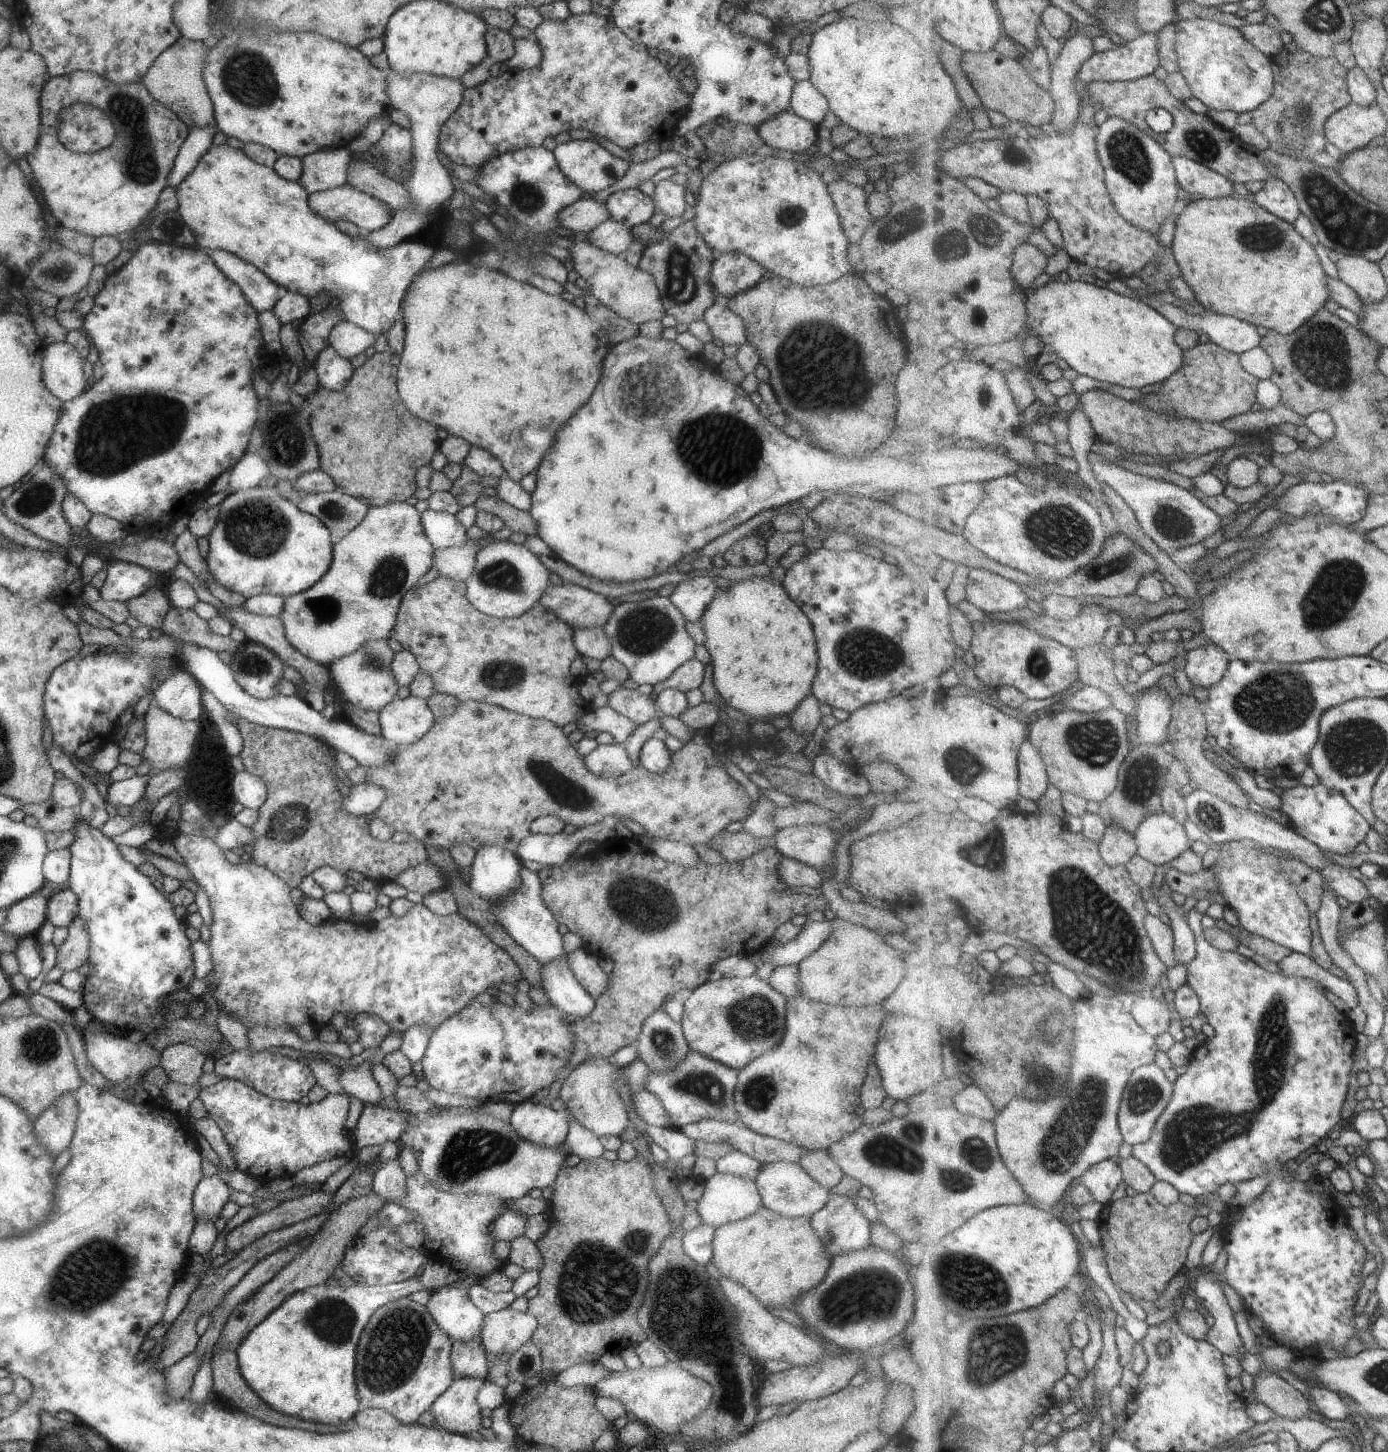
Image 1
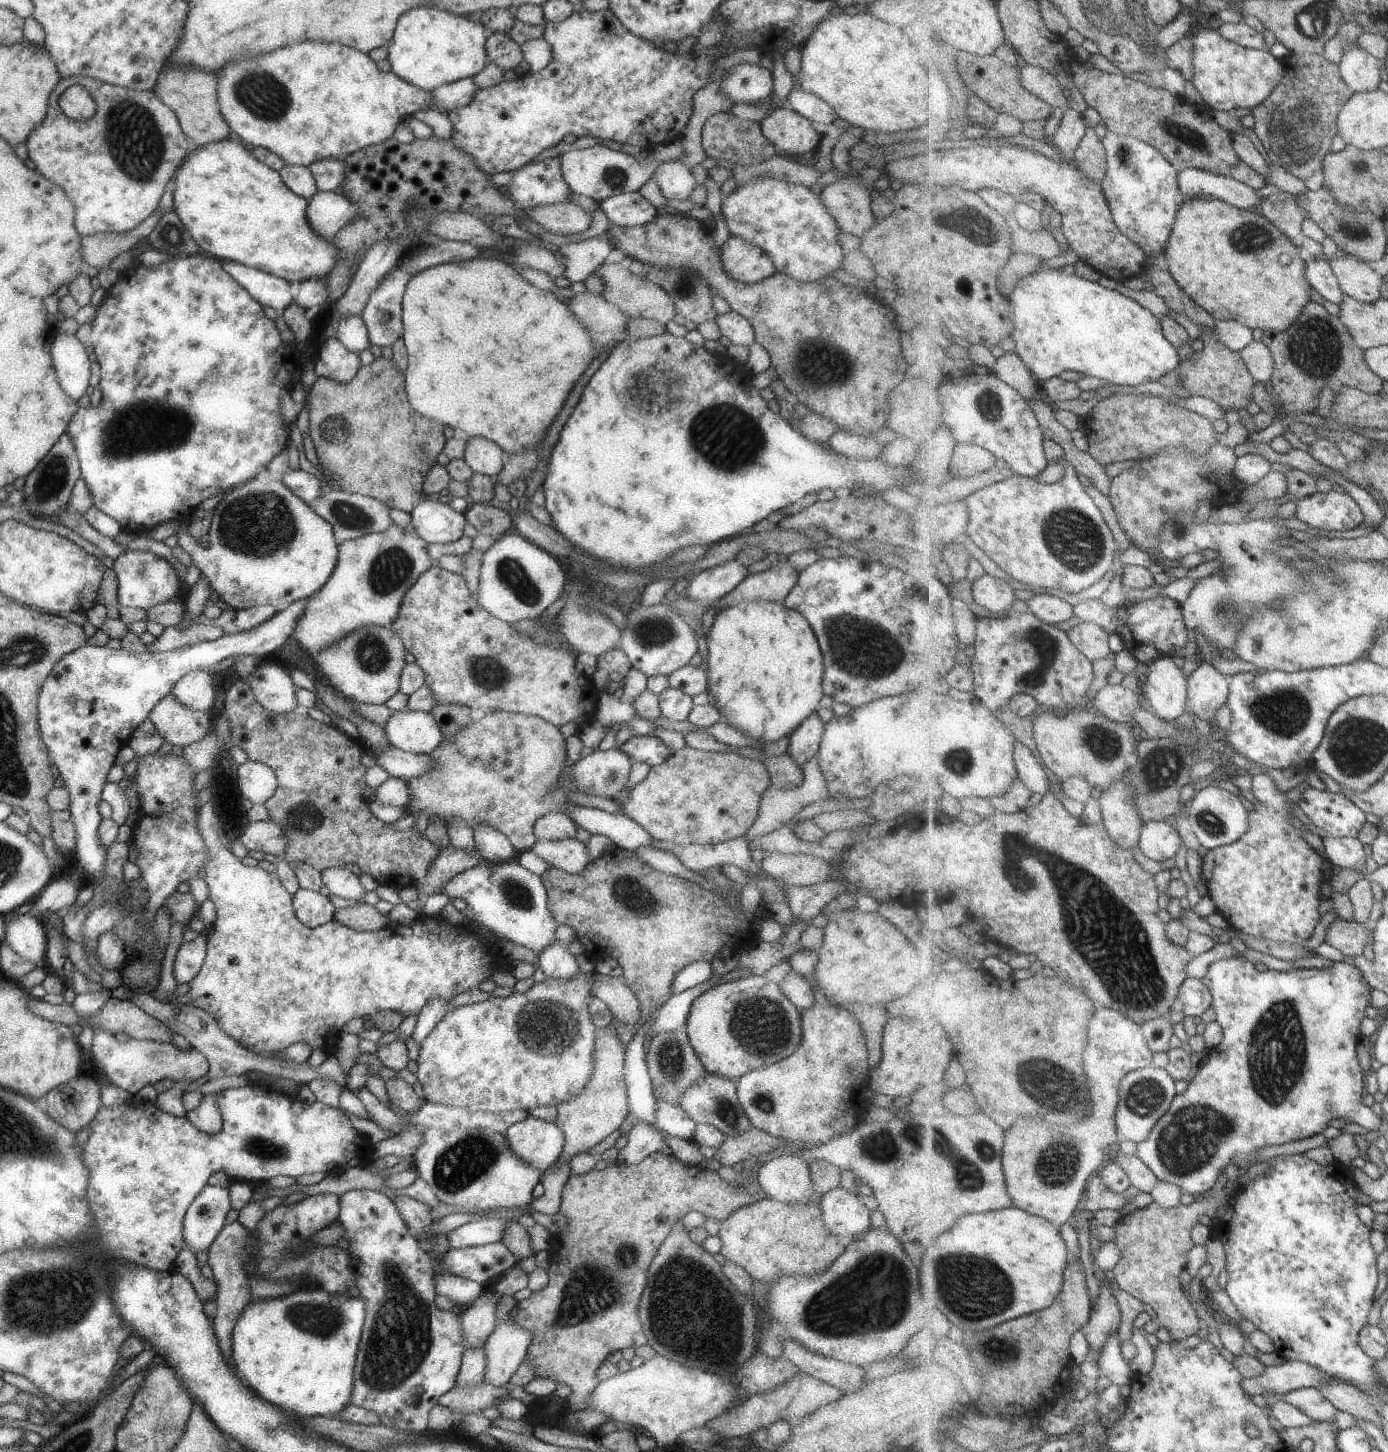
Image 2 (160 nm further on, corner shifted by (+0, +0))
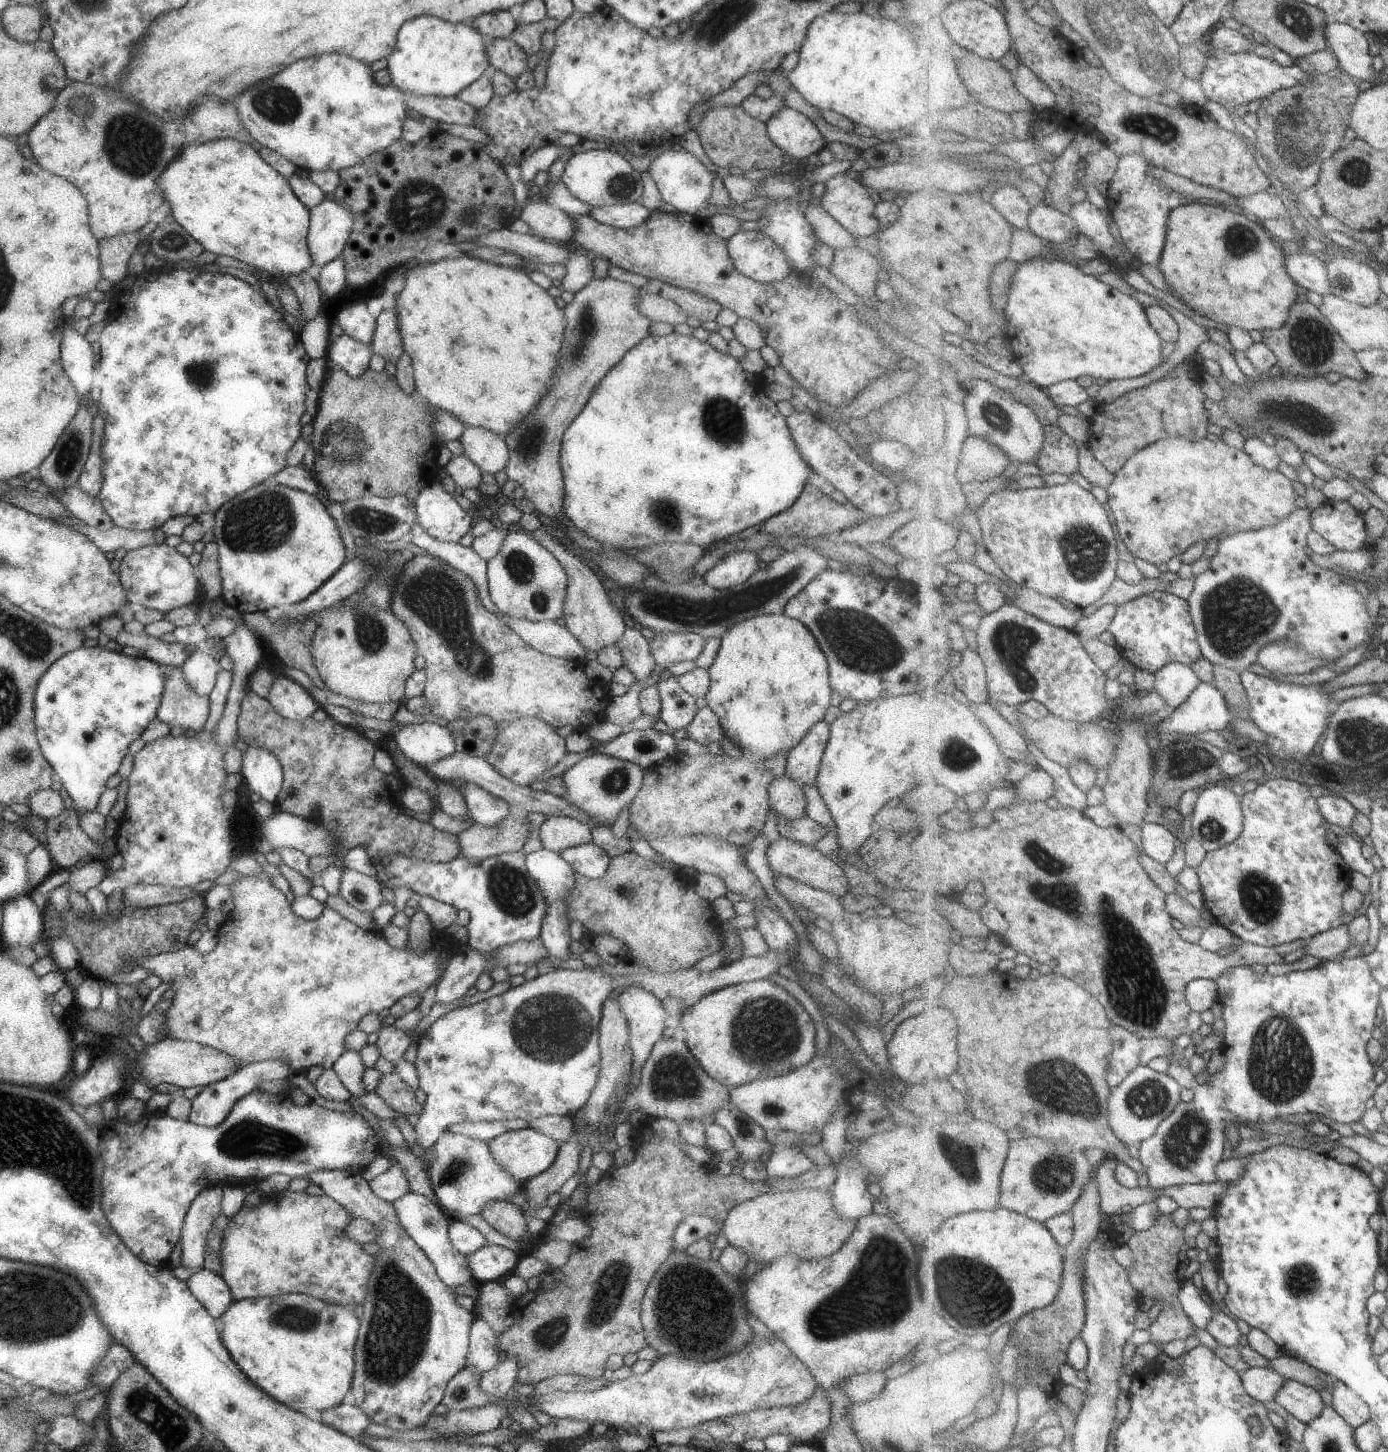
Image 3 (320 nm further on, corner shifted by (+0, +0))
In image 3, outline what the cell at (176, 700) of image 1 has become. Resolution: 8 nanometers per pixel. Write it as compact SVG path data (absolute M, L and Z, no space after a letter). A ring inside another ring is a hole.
M197 647L192 650L181 668L183 678L193 692L207 696L212 691L220 669L217 661L206 649Z

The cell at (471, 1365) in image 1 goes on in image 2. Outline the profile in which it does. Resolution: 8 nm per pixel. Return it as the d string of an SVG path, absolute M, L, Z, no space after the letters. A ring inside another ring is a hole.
M481 1292L460 1312L462 1337L467 1347L481 1347L496 1323L496 1304Z

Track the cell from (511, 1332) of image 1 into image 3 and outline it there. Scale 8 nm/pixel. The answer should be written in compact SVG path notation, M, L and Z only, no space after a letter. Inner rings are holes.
M503 1355L495 1366L480 1374L478 1387L496 1397L505 1395L515 1385L517 1369L516 1358Z

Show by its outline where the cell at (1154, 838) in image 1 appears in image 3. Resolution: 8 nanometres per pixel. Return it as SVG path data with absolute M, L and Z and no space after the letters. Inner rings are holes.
M1145 823L1142 827L1142 847L1153 860L1167 866L1175 854L1175 838L1171 831L1157 823Z

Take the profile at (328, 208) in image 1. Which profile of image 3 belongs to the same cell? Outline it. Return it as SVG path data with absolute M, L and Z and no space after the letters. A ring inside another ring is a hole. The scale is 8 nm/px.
M323 199L308 210L308 215L306 241L310 270L315 274L327 261L340 256L352 229L352 214L347 212L346 206Z

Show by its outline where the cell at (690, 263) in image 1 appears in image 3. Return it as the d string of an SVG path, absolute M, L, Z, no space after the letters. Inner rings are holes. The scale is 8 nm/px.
M663 283L658 294L666 299L675 301L675 304L682 308L688 317L697 318L700 322L714 320L722 309L720 304L685 289Z

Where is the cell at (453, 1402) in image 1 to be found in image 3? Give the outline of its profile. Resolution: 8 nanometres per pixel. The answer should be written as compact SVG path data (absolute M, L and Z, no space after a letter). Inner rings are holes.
M475 1317L468 1330L466 1366L481 1374L488 1371L501 1358L496 1346L496 1336L484 1319Z

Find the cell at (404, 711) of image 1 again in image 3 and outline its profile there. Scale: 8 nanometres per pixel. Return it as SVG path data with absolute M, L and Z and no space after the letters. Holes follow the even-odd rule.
M431 719L428 723L409 723L391 735L396 748L423 768L456 751L449 729L436 725Z

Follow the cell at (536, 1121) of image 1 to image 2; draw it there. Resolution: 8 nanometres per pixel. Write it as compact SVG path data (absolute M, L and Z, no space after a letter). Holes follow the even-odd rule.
M527 1115L505 1130L508 1149L525 1164L541 1173L558 1159L563 1148L562 1130L553 1122Z

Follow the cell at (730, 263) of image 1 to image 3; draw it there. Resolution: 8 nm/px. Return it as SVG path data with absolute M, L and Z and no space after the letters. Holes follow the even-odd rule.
M739 229L725 241L734 269L754 281L775 282L792 271L783 249L761 231Z

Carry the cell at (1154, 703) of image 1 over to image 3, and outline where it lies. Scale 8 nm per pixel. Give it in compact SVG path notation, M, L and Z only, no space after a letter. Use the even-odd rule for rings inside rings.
M1175 661L1156 672L1154 678L1154 690L1174 709L1187 702L1202 683L1189 666Z

